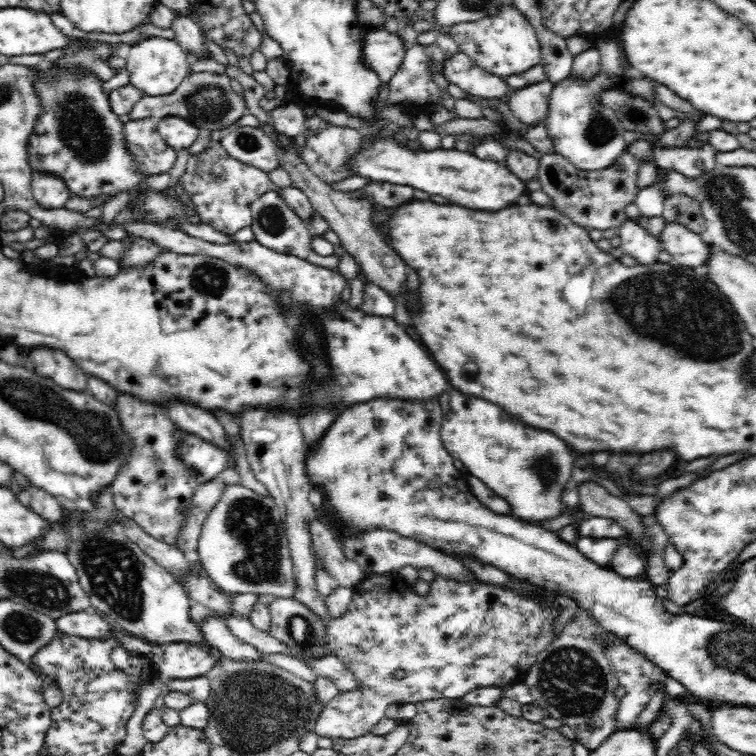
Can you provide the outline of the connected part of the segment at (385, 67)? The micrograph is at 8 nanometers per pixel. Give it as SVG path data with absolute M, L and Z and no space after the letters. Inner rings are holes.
M388 30L368 32L362 38L360 62L372 70L382 84L388 84L394 78L404 60L404 54L404 42L398 34L390 34Z

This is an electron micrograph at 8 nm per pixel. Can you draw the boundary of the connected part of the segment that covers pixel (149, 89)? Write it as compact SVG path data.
M146 38L140 44L128 48L126 60L132 86L142 90L146 96L172 94L188 78L188 74L192 74L188 68L188 52L176 40L170 38Z

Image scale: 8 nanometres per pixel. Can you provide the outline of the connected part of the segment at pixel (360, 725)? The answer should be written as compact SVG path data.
M388 572L388 574L376 574L376 576L366 576L360 584L356 584L352 588L352 602L346 610L344 616L340 616L338 620L328 620L328 632L326 632L326 642L328 642L328 654L340 654L342 662L348 666L348 670L352 672L352 676L358 680L358 690L354 692L340 692L336 698L332 698L330 702L326 702L324 710L318 714L318 722L314 726L312 732L316 732L320 738L332 738L332 740L352 740L352 738L362 738L366 734L370 734L372 726L378 724L384 718L384 712L388 708L388 704L404 704L404 702L422 702L422 700L432 700L432 698L464 698L468 692L472 692L474 688L482 688L482 686L506 686L506 684L514 684L514 682L522 682L526 672L530 670L530 666L536 662L536 656L548 648L548 644L556 638L552 636L552 624L560 614L560 606L552 606L550 602L534 602L530 598L522 598L518 596L514 590L506 590L494 584L484 584L480 580L474 582L454 582L448 578L438 576L432 584L430 584L430 594L428 596L418 596L418 592L414 592L412 588L406 588L404 580L398 576L398 572Z

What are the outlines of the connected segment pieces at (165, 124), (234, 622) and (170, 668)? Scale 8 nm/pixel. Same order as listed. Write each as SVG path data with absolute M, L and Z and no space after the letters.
M178 116L164 118L158 124L158 132L164 138L164 142L168 146L172 146L174 150L188 150L202 134L196 126L192 126L190 122L186 122L184 118L178 118Z
M230 616L226 618L226 626L228 630L244 640L246 644L254 646L258 652L286 652L286 654L292 654L292 650L286 648L286 644L282 644L280 640L276 640L274 636L270 636L268 632L262 632L258 630L248 618L240 618L240 616Z
M170 642L164 648L162 664L156 666L158 676L166 680L174 678L200 678L206 676L218 662L216 656L202 644L196 642Z

